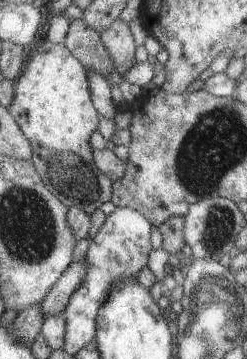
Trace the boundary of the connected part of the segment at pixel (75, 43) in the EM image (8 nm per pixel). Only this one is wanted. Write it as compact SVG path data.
M85 18L73 20L66 45L91 70L106 75L117 68L117 62L107 50L103 35Z

